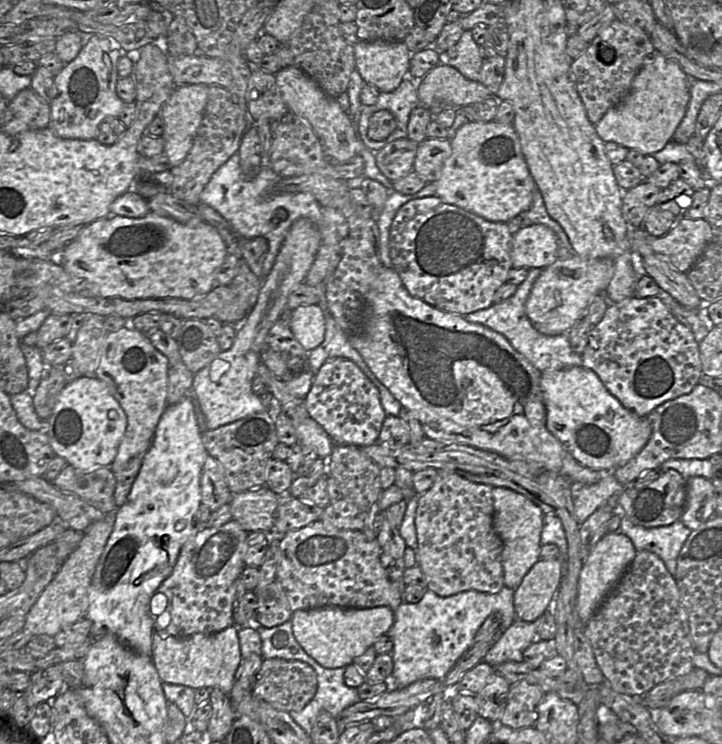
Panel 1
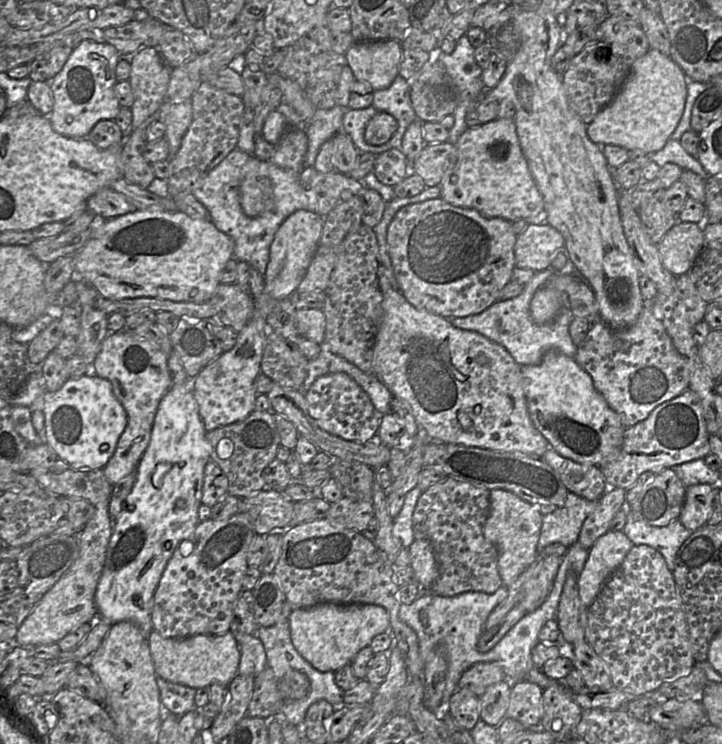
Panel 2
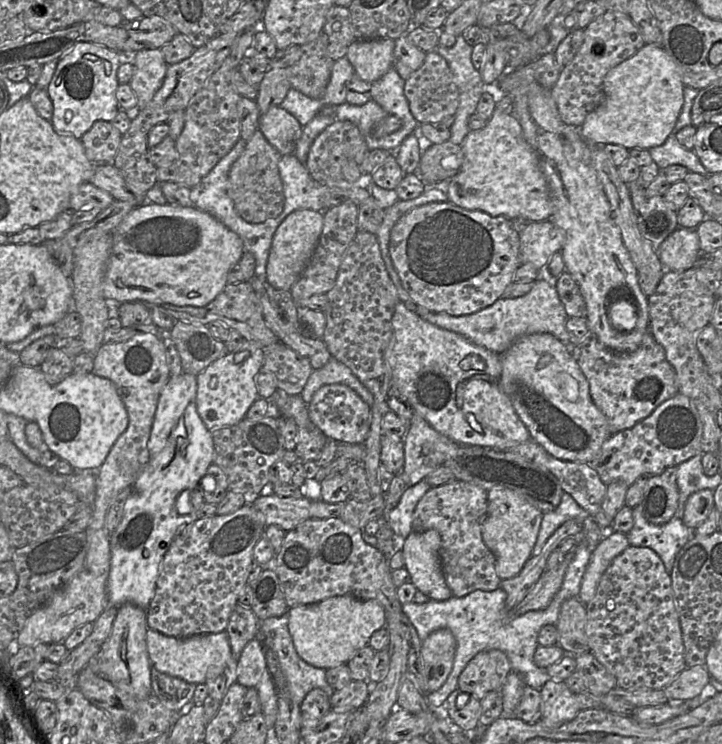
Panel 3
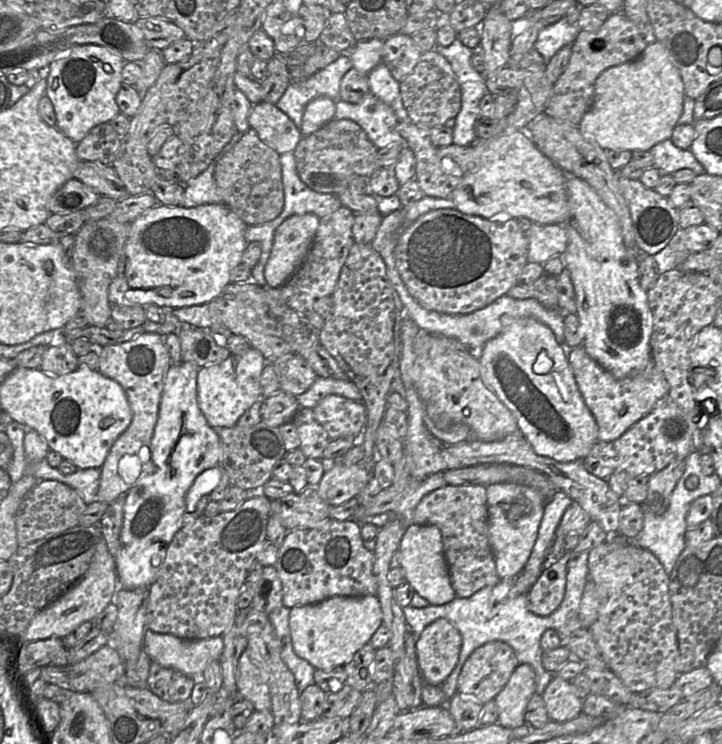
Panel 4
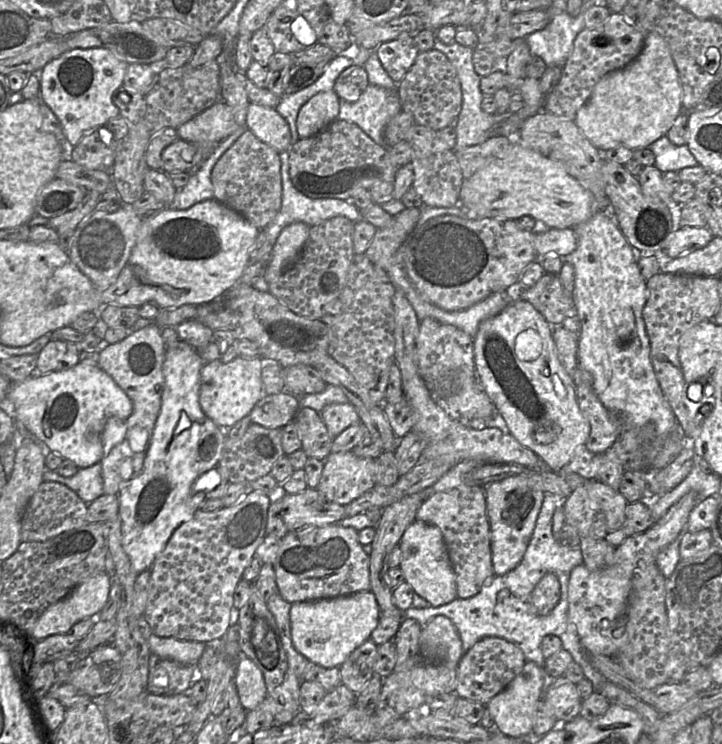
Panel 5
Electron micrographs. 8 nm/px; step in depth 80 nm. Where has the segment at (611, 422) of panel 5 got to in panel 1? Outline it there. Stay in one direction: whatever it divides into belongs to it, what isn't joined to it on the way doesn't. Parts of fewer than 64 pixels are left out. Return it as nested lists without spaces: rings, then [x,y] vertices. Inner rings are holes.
[[[633,295],[607,306],[603,318],[592,327],[581,354],[582,366],[594,371],[606,389],[625,408],[638,416],[646,417],[664,402],[691,392],[702,380],[698,347],[692,331],[672,315],[658,296],[640,298]]]

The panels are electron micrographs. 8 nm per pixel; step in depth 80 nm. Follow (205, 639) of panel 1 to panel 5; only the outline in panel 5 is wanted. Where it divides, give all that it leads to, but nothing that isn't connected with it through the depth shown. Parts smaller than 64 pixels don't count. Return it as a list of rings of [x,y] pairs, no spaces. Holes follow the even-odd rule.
[[[144,618],[140,619],[140,627],[151,653],[182,664],[195,665],[207,646],[204,642],[157,636],[151,631]]]

